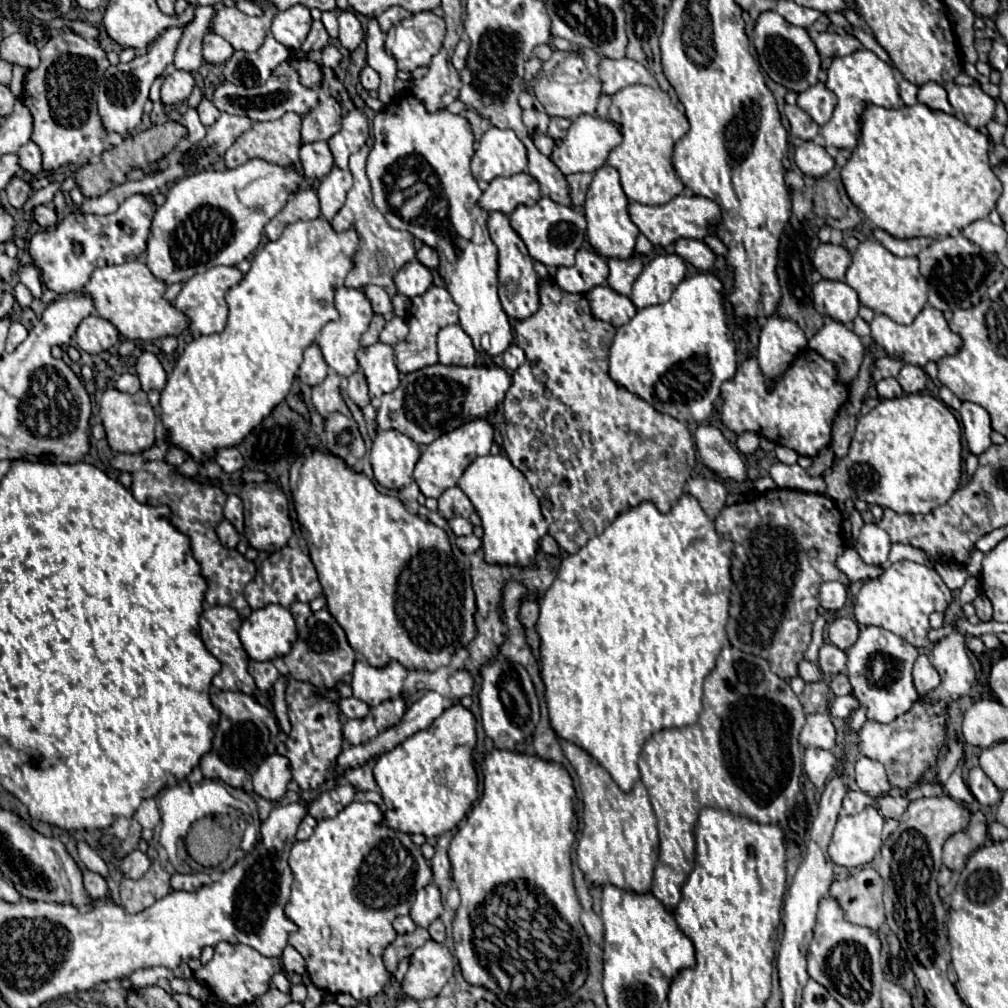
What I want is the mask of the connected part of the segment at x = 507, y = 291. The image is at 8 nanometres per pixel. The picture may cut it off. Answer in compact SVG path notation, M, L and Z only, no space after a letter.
M504 213L488 215L488 231L498 247L498 295L502 309L512 319L526 319L538 309L538 275L532 265L532 257L520 235L510 227L510 221Z

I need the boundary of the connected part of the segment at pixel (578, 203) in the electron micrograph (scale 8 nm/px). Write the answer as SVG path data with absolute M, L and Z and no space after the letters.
M572 173L566 177L566 181L568 181L568 187L572 191L574 209L580 209L584 205L584 197L586 197L588 185L592 181L592 173Z

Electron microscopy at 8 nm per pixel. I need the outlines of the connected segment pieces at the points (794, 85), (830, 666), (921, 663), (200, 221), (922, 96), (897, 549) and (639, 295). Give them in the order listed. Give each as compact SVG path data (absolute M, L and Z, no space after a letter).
M766 11L758 19L754 45L756 45L758 59L760 59L762 67L764 67L764 71L770 75L770 79L784 85L788 91L802 93L808 87L818 83L820 55L818 55L818 49L816 49L814 41L806 33L806 29L790 25L784 17L780 17L774 11Z
M824 643L820 647L820 657L818 657L818 667L826 677L834 677L840 673L846 673L846 653L838 649L836 645Z
M926 655L918 657L918 661L914 663L914 673L912 675L914 675L914 687L916 687L920 697L924 697L926 693L938 689L940 681L942 681L938 671L934 669L934 665L930 663L930 659Z
M252 159L236 169L224 169L224 171L202 171L188 177L178 179L170 193L166 195L166 203L156 209L152 219L152 229L148 237L146 247L146 265L152 271L152 275L160 281L164 281L168 287L174 283L184 283L196 273L208 271L212 265L236 265L244 261L262 241L262 231L266 223L280 213L280 209L286 205L288 197L296 193L304 183L304 169L298 163L292 163L288 167L268 163L264 159Z
M926 83L926 85L922 85L920 91L918 91L918 101L924 103L924 105L928 105L930 109L938 109L938 111L956 115L956 111L948 103L946 89L942 85L938 85L938 83Z
M901 543L892 544L888 555L889 563L892 564L904 559L920 564L923 564L923 562L930 564L930 559L921 549Z
M658 255L654 257L640 277L634 281L632 289L632 303L642 309L648 305L660 305L668 301L674 287L684 279L686 263L680 255Z

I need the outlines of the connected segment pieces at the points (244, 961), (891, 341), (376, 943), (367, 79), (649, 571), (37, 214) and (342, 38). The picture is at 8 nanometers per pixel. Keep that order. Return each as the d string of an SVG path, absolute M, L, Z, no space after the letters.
M218 943L214 949L212 961L202 965L198 971L194 971L194 977L202 985L206 985L218 997L220 1003L230 1005L230 1007L242 1007L242 1005L254 1003L256 997L264 995L268 991L270 977L278 971L282 971L280 959L268 959L248 945Z
M926 305L920 311L920 315L914 319L912 325L900 325L886 315L876 315L874 321L870 323L870 329L872 329L872 339L880 347L884 347L890 357L896 355L904 363L918 365L918 367L924 367L928 361L940 361L940 357L946 357L946 355L956 355L962 347L960 335L950 331L942 311L932 309L930 305Z
M352 801L352 803L350 803L348 807L344 807L336 817L318 821L318 825L316 825L316 829L314 829L314 833L312 833L310 839L306 839L306 841L296 841L296 843L292 845L290 859L288 859L290 869L292 869L292 875L294 875L294 881L292 881L292 895L290 895L290 899L288 899L286 907L284 907L284 913L286 913L286 917L288 917L290 921L294 921L294 923L298 925L298 931L296 931L294 935L290 935L288 943L304 957L306 969L308 969L308 975L310 975L310 981L312 981L318 989L328 991L328 993L332 993L332 995L336 995L336 993L348 993L348 995L352 995L352 997L358 999L358 1001L370 999L370 997L378 995L378 993L384 989L384 985L386 985L386 981L390 979L390 975L388 975L386 969L384 969L382 953L384 953L384 949L396 939L396 931L394 931L394 927L392 927L392 921L394 921L398 915L408 915L408 913L410 913L410 907L412 907L412 903L414 903L414 897L416 897L418 889L426 887L426 885L430 883L430 879L432 879L430 865L428 865L426 859L422 857L420 849L410 841L410 837L408 837L406 833L398 833L398 831L396 831L396 847L394 847L394 831L388 829L388 827L380 827L380 825L378 825L380 819L382 819L382 811L380 811L378 805Z
M368 65L360 71L360 81L362 81L362 87L364 87L366 91L378 89L378 85L380 85L380 77L378 77L378 73L376 73L372 67L368 67Z
M682 493L680 499L672 505L668 513L660 513L652 501L642 501L640 505L622 511L602 535L592 537L578 553L564 555L560 569L556 573L554 583L548 587L542 605L540 617L536 623L540 635L540 673L546 685L546 703L550 711L550 725L556 735L562 739L574 741L582 749L586 749L598 763L612 775L612 779L620 785L622 791L630 791L640 777L638 773L638 753L644 741L666 727L686 727L694 725L702 711L702 683L704 677L714 669L716 657L724 645L728 645L726 637L726 621L728 621L728 601L730 601L730 557L732 557L732 541L720 537L714 529L712 519L704 513L700 503Z
M38 205L34 207L34 219L40 227L48 229L48 227L54 227L58 217L56 217L56 211L52 207L46 207L46 205Z
M340 11L338 23L340 23L338 41L340 41L342 47L346 47L348 51L354 51L354 49L364 41L364 29L362 29L358 17L356 17L352 11Z

